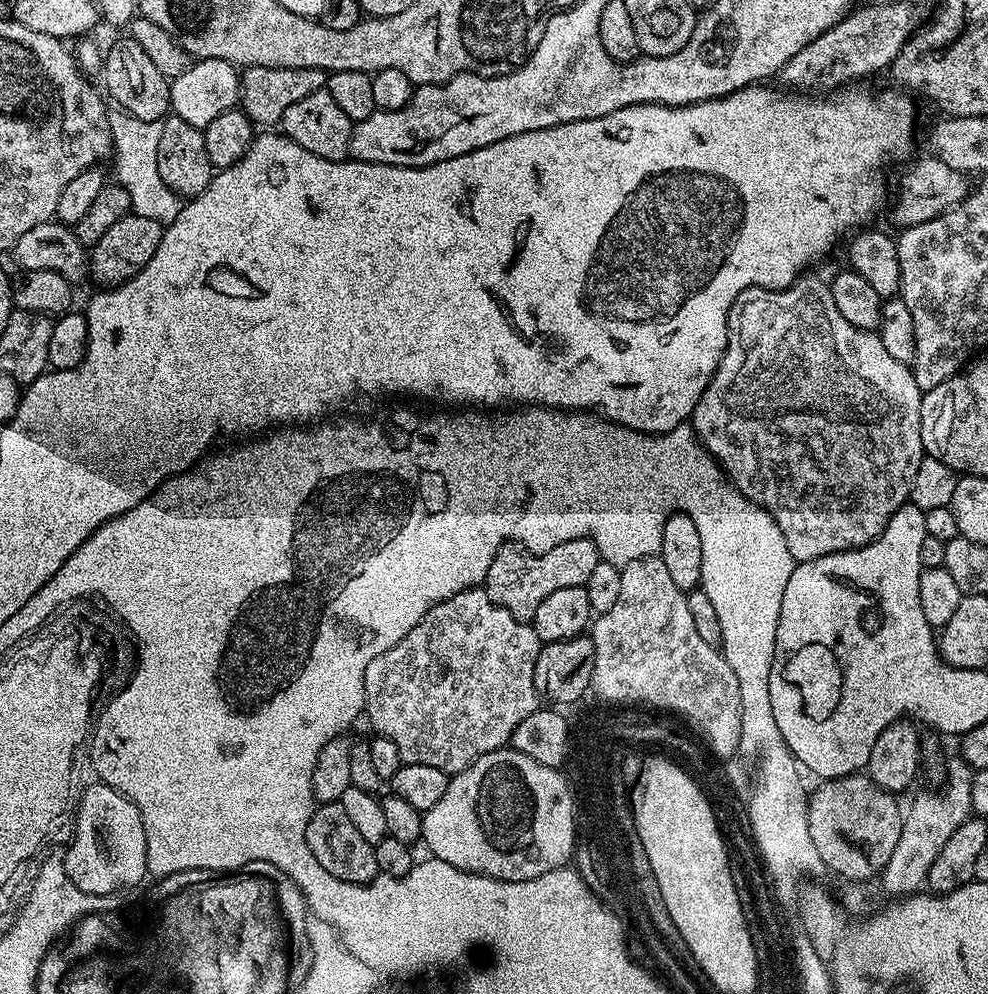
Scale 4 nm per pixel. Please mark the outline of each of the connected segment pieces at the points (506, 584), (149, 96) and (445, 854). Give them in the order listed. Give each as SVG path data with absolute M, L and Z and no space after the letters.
M589 539L562 542L541 556L531 555L516 546L505 546L498 550L494 562L490 562L482 587L502 610L508 610L516 620L530 622L534 614L538 614L538 605L554 590L588 584L590 573L598 563L601 563L600 552Z
M124 38L113 46L102 60L102 77L104 76L103 91L110 97L117 109L128 112L134 118L142 118L143 120L163 121L169 115L172 99L170 98L170 80L169 77L162 74L162 70L158 70L158 66L154 66L154 62L150 62L150 58L146 55L146 50L142 50L142 46L138 42L134 42L130 38Z
M505 746L478 758L466 770L455 773L449 779L446 786L446 794L433 806L430 811L423 813L424 831L422 833L423 843L428 843L428 848L435 859L442 862L450 862L463 872L473 872L475 876L489 876L495 880L505 880L506 882L522 882L523 880L533 880L547 872L553 872L555 868L563 868L573 859L578 843L578 800L572 797L572 788L568 785L568 780L563 776L560 768L540 765L534 758L527 757L511 746Z

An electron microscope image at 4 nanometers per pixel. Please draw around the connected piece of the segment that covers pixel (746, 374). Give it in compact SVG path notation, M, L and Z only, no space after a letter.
M812 274L801 275L790 288L750 288L746 293L747 299L732 305L728 315L728 344L716 373L710 378L702 398L698 398L690 417L692 431L716 463L723 467L733 486L748 500L762 505L774 522L778 522L778 530L782 530L782 538L786 538L786 546L790 546L790 554L796 562L813 560L831 552L864 548L871 540L877 540L894 512L909 503L914 474L918 474L918 466L926 455L922 442L922 393L912 377L911 367L890 358L875 331L864 332L850 326L834 306L831 287L825 281L823 284L808 275Z

